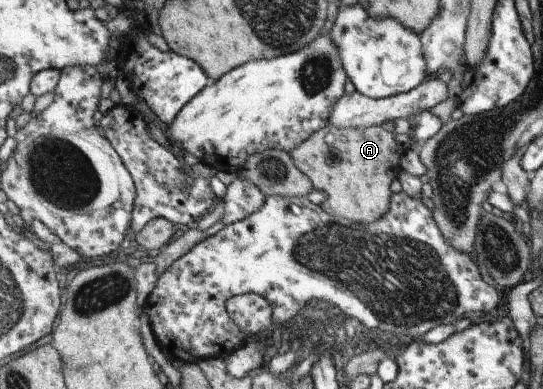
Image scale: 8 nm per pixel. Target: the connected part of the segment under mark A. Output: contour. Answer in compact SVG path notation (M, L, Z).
M323 126L289 152L293 166L307 176L313 190L325 194L319 208L335 218L355 223L371 223L383 217L393 195L389 186L399 174L401 150L395 136L379 127L335 128Z

